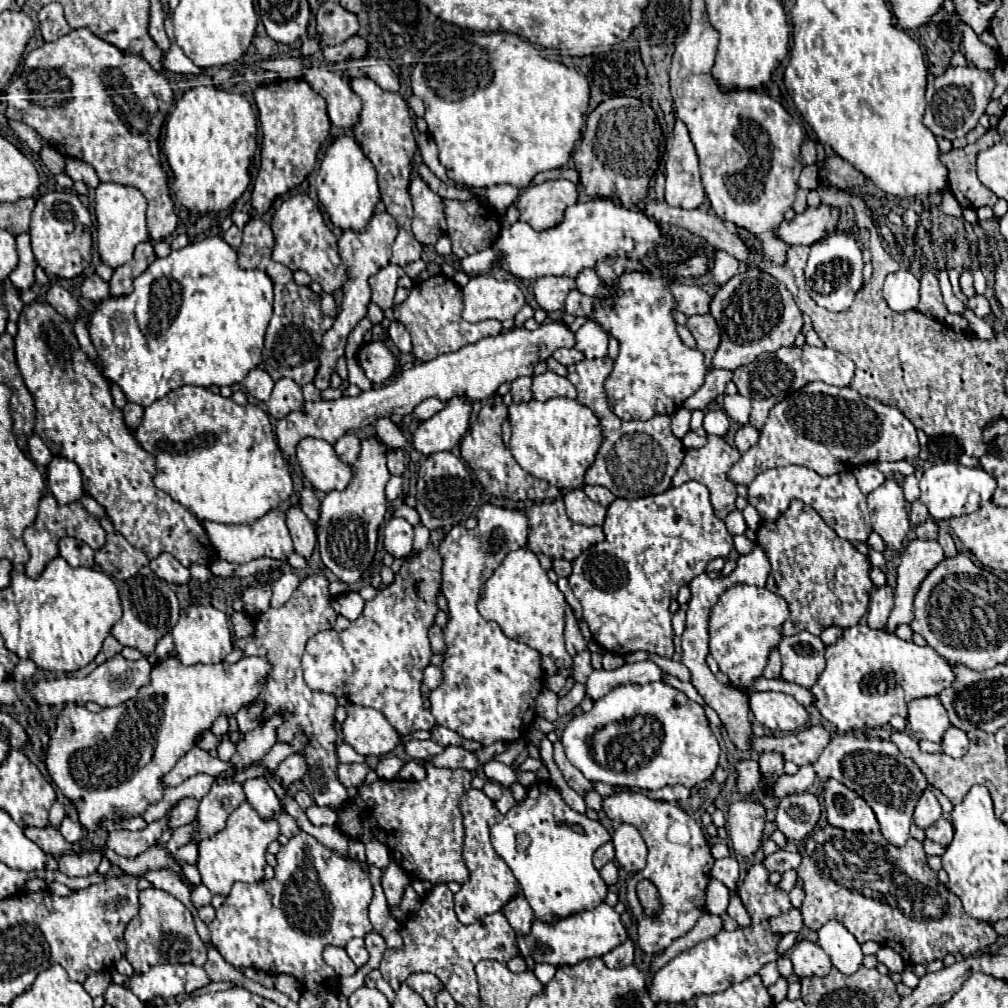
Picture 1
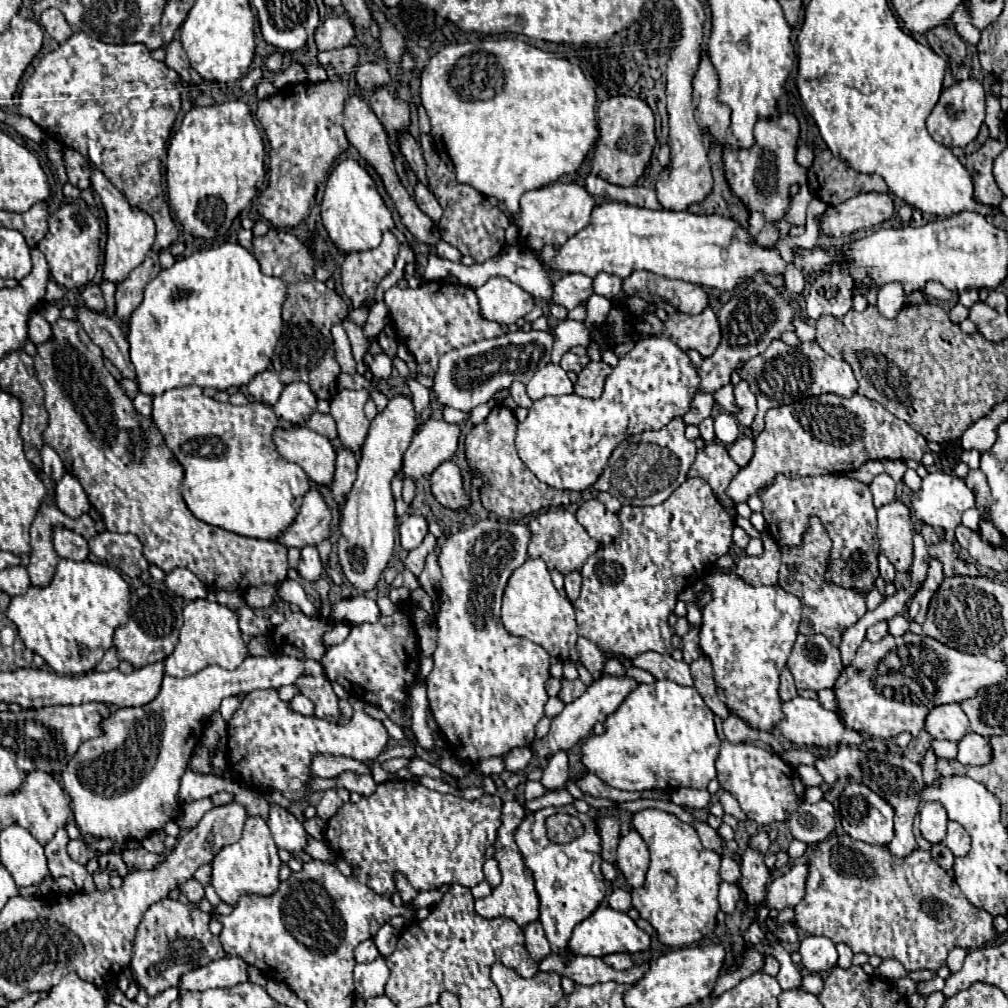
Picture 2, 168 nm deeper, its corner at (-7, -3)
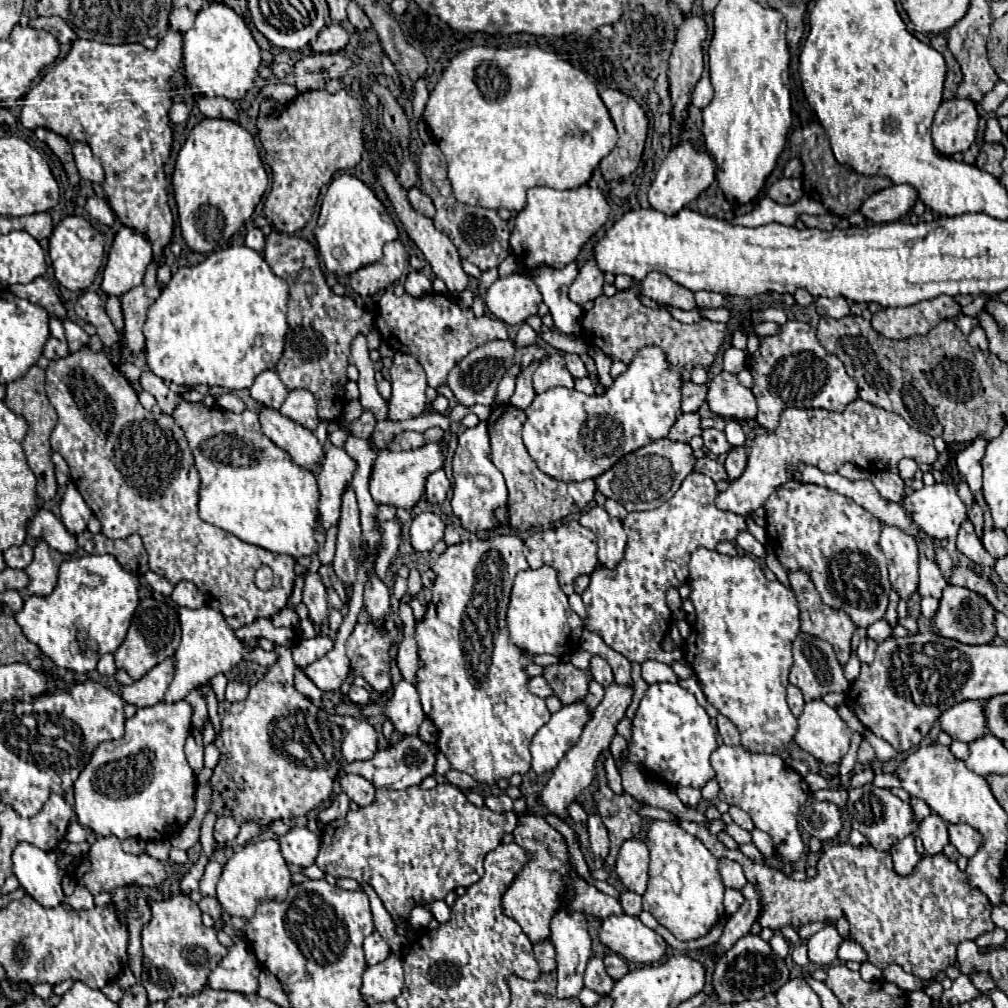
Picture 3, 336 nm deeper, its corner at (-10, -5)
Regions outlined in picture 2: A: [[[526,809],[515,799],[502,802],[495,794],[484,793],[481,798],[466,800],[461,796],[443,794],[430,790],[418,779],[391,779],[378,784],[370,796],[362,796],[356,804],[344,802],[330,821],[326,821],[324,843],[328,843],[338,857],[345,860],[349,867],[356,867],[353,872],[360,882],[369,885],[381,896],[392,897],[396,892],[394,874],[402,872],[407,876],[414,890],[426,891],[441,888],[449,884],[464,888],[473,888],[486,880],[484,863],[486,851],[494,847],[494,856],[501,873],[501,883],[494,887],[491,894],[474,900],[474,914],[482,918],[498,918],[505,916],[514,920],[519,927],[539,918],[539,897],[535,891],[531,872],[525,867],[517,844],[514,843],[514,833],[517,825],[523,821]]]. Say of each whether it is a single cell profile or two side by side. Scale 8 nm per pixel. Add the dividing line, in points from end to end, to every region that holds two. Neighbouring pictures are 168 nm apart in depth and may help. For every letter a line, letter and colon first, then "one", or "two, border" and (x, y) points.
A: two, border (504, 802), (500, 807), (499, 824), (495, 839), (491, 844), (492, 846)

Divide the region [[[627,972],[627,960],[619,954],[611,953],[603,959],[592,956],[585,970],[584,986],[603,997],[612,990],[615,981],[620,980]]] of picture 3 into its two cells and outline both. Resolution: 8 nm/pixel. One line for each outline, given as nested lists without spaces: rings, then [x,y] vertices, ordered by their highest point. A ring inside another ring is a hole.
[[[616,953],[608,954],[603,958],[604,967],[608,977],[618,981],[629,972],[627,960]]]
[[[592,956],[588,961],[583,982],[586,988],[598,992],[603,997],[609,993],[609,990],[612,990],[615,980],[608,977],[603,959]]]

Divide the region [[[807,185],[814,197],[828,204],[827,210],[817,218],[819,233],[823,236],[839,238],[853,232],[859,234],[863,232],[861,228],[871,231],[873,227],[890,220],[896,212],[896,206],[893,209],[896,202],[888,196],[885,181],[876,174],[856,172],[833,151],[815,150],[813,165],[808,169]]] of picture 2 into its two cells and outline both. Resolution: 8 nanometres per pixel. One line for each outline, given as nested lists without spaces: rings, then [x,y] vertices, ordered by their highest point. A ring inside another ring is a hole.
[[[815,150],[813,165],[808,169],[807,185],[814,197],[833,206],[857,195],[888,192],[887,183],[879,176],[856,172],[829,150]]]
[[[871,192],[849,198],[837,206],[828,205],[827,210],[817,218],[819,233],[839,238],[853,232],[859,234],[863,232],[861,228],[871,231],[873,227],[892,218],[896,212],[896,206],[893,209],[894,203],[895,200],[887,193]]]

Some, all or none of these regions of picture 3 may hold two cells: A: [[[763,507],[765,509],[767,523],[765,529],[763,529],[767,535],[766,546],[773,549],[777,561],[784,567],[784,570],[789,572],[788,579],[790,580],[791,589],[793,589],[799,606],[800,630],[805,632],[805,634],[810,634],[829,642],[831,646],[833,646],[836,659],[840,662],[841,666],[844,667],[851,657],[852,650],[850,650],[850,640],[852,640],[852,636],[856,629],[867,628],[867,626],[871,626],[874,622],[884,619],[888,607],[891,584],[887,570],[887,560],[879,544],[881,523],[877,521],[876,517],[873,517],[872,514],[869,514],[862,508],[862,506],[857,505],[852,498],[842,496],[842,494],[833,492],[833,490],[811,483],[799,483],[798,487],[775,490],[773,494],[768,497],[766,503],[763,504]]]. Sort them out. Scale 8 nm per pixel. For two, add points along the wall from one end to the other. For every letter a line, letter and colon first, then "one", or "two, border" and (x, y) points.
A: two, border (789, 573), (798, 569), (805, 572), (820, 600), (825, 605), (844, 612), (856, 628)

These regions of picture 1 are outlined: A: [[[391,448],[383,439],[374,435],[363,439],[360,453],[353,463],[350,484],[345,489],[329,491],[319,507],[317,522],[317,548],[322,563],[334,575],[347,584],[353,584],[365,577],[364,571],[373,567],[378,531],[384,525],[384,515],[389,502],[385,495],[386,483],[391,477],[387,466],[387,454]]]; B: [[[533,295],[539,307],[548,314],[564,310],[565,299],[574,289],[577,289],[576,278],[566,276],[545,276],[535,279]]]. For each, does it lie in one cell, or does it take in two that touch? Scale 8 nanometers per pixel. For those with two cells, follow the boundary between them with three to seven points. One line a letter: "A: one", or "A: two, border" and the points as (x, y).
A: one
B: one

